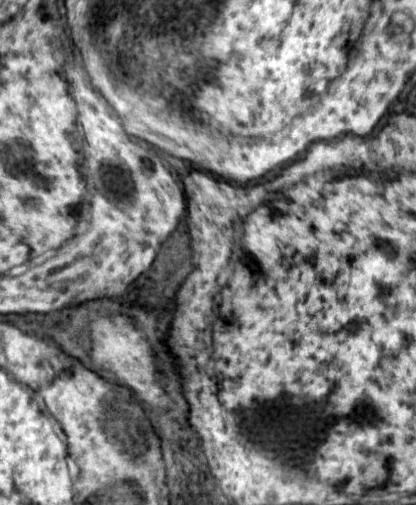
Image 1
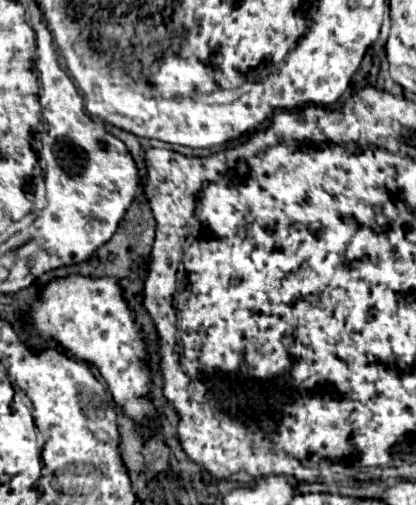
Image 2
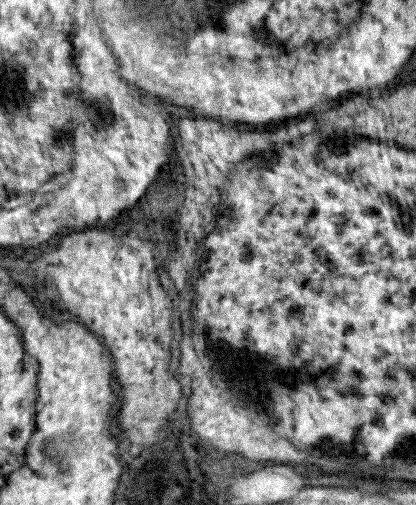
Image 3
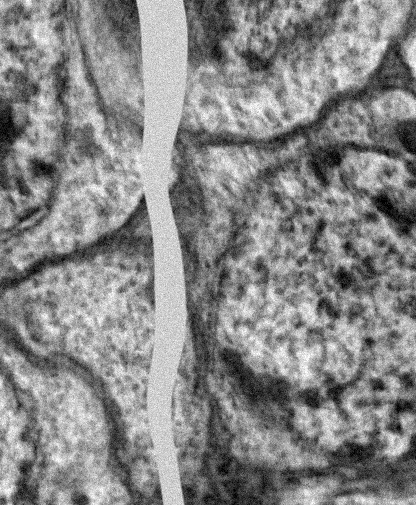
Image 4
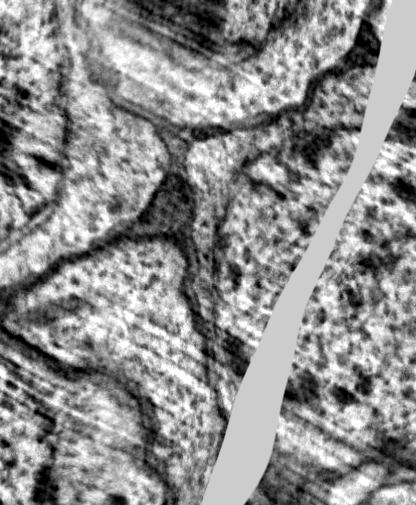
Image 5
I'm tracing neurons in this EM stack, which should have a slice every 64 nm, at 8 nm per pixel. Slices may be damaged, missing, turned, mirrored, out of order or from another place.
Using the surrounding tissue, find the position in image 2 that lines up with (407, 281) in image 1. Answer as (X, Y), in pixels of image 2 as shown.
(371, 255)

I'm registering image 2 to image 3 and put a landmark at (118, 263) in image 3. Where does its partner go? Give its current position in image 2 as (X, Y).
(96, 293)

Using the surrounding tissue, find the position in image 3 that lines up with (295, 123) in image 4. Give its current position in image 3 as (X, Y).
(304, 108)

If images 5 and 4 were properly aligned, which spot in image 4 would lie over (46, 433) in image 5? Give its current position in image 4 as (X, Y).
(28, 430)

